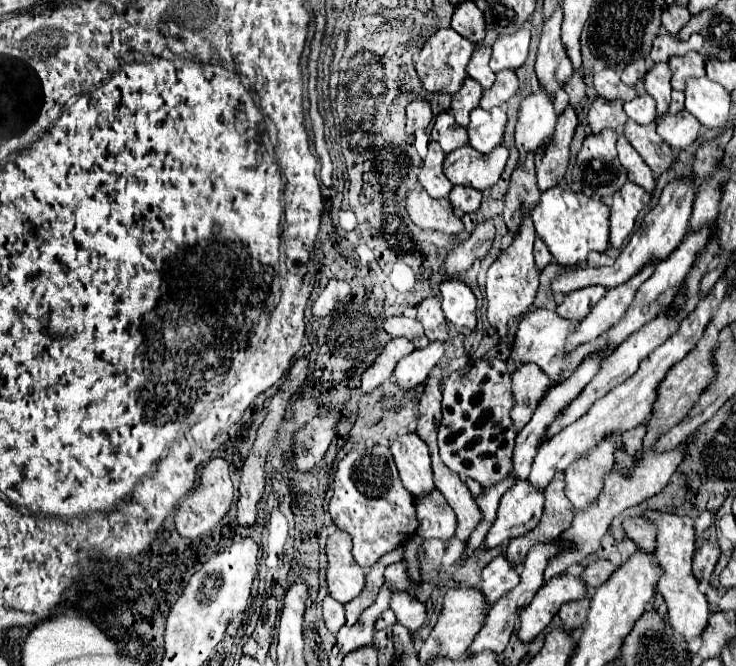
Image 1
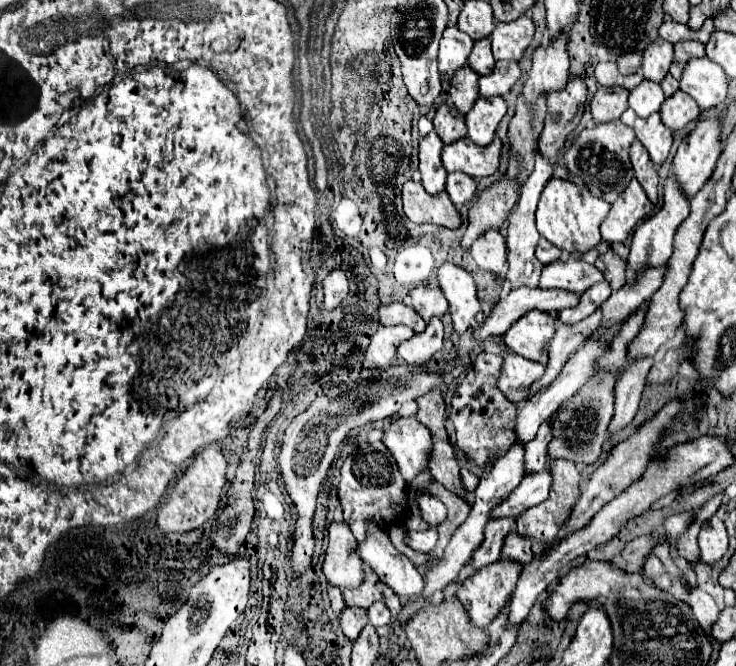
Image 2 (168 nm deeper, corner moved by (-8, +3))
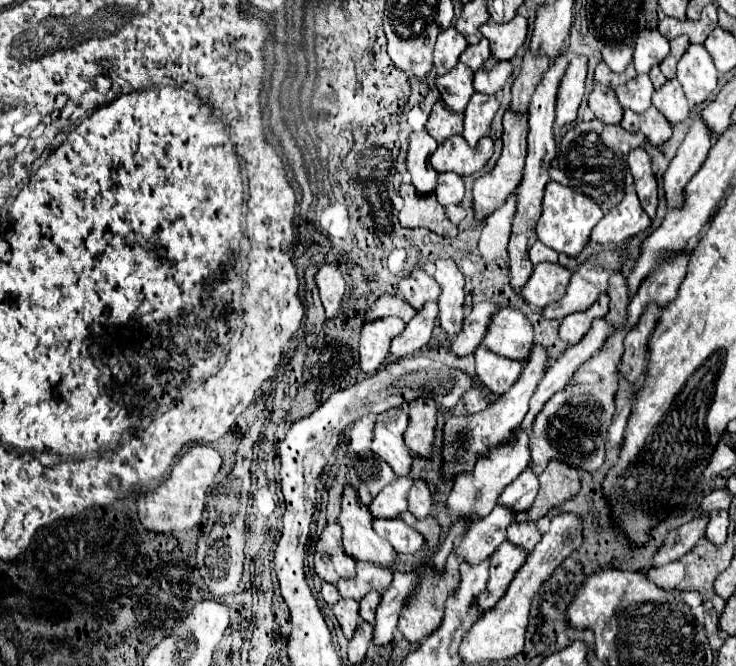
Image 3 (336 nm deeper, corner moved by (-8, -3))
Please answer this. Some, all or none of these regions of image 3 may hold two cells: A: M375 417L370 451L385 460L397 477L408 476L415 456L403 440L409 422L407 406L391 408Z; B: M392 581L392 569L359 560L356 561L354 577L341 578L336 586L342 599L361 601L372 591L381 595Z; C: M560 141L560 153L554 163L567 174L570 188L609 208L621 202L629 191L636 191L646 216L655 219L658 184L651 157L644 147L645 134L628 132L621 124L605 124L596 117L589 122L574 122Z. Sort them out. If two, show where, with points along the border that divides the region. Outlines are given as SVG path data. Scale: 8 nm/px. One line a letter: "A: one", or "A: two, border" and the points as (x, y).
A: one
B: one
C: two, border (643, 145), (634, 147), (626, 155), (626, 164), (633, 180), (634, 190)

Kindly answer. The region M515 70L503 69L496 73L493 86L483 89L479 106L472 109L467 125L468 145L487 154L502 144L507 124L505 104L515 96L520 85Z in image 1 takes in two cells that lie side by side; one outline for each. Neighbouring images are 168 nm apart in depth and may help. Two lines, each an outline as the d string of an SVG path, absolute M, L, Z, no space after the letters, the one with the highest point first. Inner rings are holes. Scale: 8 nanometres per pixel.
M503 69L496 73L493 86L483 89L479 106L482 109L505 107L506 102L515 96L520 85L515 70Z
M475 107L470 113L470 123L466 128L468 145L481 154L493 151L502 144L507 119L505 107L488 110Z

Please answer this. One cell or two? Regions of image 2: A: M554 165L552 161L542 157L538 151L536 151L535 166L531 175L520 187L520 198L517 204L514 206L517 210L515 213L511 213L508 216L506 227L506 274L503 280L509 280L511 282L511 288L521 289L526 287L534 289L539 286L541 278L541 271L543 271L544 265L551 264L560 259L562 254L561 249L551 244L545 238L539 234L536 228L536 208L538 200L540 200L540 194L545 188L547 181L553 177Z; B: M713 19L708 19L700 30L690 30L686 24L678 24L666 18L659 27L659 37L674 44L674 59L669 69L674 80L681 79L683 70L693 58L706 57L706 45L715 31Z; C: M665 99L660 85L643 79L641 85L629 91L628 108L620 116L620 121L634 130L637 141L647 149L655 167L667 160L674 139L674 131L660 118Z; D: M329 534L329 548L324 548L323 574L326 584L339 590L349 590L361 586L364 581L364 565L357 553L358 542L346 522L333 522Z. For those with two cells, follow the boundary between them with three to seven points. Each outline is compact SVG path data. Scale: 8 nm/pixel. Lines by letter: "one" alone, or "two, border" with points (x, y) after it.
A: two, border (541, 236), (538, 239), (535, 254), (544, 264)
B: two, border (674, 45), (678, 41), (684, 40), (697, 40), (705, 45)
C: two, border (628, 107), (643, 118), (656, 112), (659, 113)
D: one

